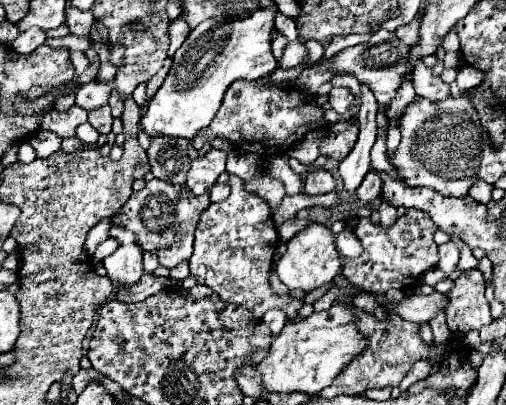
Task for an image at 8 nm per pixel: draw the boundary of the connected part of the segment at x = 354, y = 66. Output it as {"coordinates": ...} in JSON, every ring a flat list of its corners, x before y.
{"coordinates":[[380,29,378,33,372,35,372,41,360,43,356,47,348,47,344,51,340,51,338,55,334,55,332,59,320,59,312,65,320,65,324,69,332,69,336,75,348,73,348,75,356,75,356,79,370,87,370,91,376,95,376,101,384,107,390,105,390,101,396,97,396,91,400,89,400,85,404,83,404,79,412,77,414,67,410,65,410,45,404,45,394,31,388,29]]}

